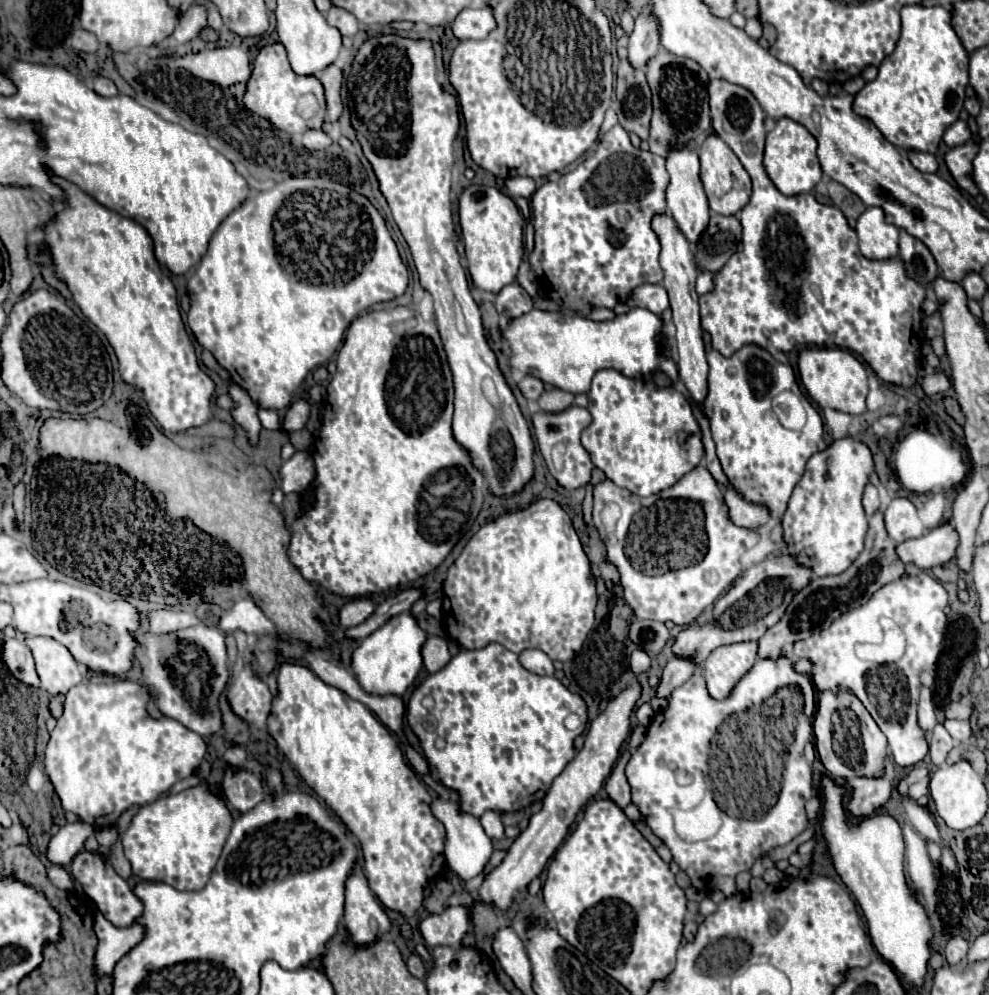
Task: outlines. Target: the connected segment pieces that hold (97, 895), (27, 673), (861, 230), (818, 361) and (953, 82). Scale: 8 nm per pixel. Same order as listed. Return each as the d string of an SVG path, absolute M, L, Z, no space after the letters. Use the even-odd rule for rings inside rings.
M87 850L79 852L71 862L71 876L81 884L83 892L95 902L95 906L103 912L103 916L117 928L127 928L135 922L137 916L141 916L143 904L133 894L129 884L121 876L117 876L111 862L105 856L101 856L99 852L87 852Z
M7 638L5 644L3 644L1 660L7 664L9 672L17 680L21 680L21 682L25 682L29 686L39 686L39 676L35 672L31 650L25 646L23 640L19 640L19 638Z
M867 208L855 228L859 236L859 250L869 260L895 258L899 252L899 230L885 222L881 208Z
M803 348L799 350L797 368L805 390L817 402L817 406L829 406L847 414L863 414L867 410L867 374L863 364L851 352L841 348Z
M903 6L901 8L901 32L895 50L881 62L879 74L875 80L867 82L853 100L855 114L869 118L881 134L901 150L913 152L929 152L935 154L943 136L943 130L959 120L959 112L965 100L965 86L969 84L969 56L957 38L955 30L951 28L951 12L943 6Z

